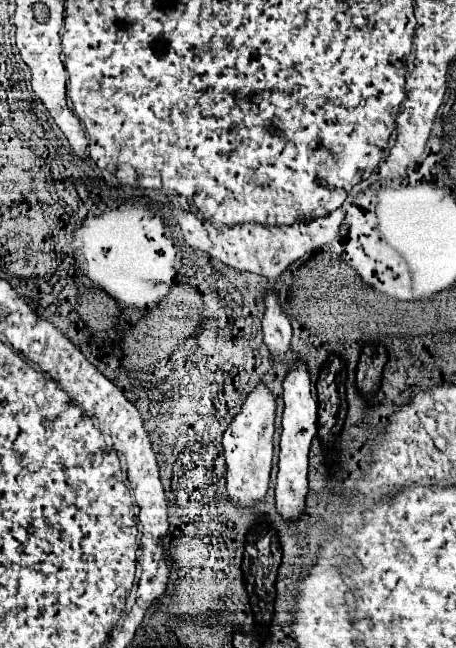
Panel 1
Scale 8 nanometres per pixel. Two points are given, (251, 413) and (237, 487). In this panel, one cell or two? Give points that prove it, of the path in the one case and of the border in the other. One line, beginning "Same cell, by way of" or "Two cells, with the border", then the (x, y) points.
Same cell, by way of (242, 449)

